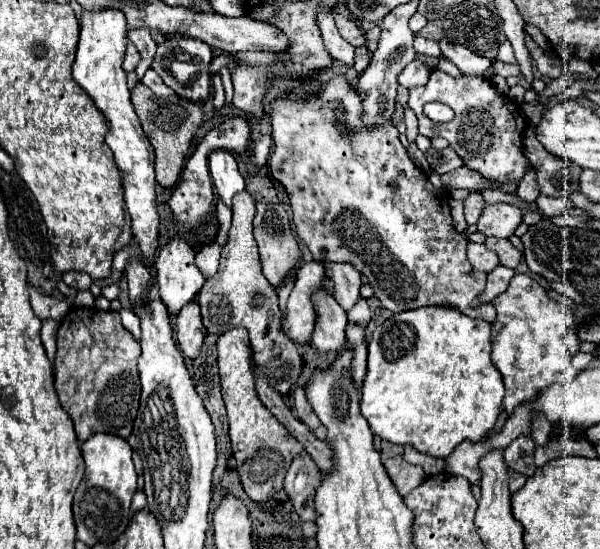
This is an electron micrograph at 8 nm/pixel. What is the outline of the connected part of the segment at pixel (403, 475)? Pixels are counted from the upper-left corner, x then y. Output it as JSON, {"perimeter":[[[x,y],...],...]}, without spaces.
{"perimeter":[[[394,456],[394,458],[388,458],[384,462],[386,466],[386,472],[388,476],[392,478],[392,482],[396,484],[400,496],[408,496],[410,490],[414,490],[416,486],[420,486],[424,480],[426,480],[426,474],[420,466],[412,466],[408,464],[402,456]]]}

